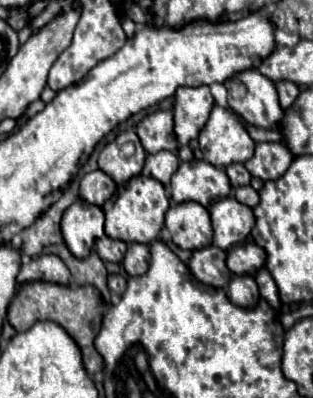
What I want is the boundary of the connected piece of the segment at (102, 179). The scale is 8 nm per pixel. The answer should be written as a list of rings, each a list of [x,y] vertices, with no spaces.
[[[92,171],[80,181],[80,197],[92,205],[102,207],[116,191],[116,183],[104,171]]]

